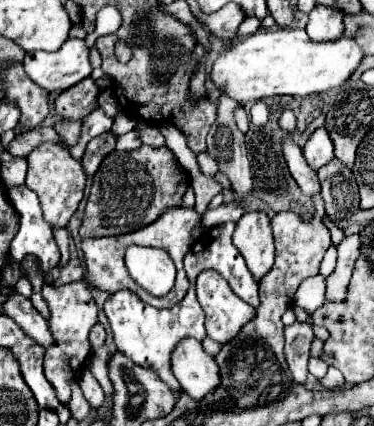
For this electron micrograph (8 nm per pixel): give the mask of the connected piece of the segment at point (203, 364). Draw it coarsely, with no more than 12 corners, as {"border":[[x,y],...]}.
{"border":[[182,338],[172,372],[190,398],[218,384],[218,366],[196,338]]}

